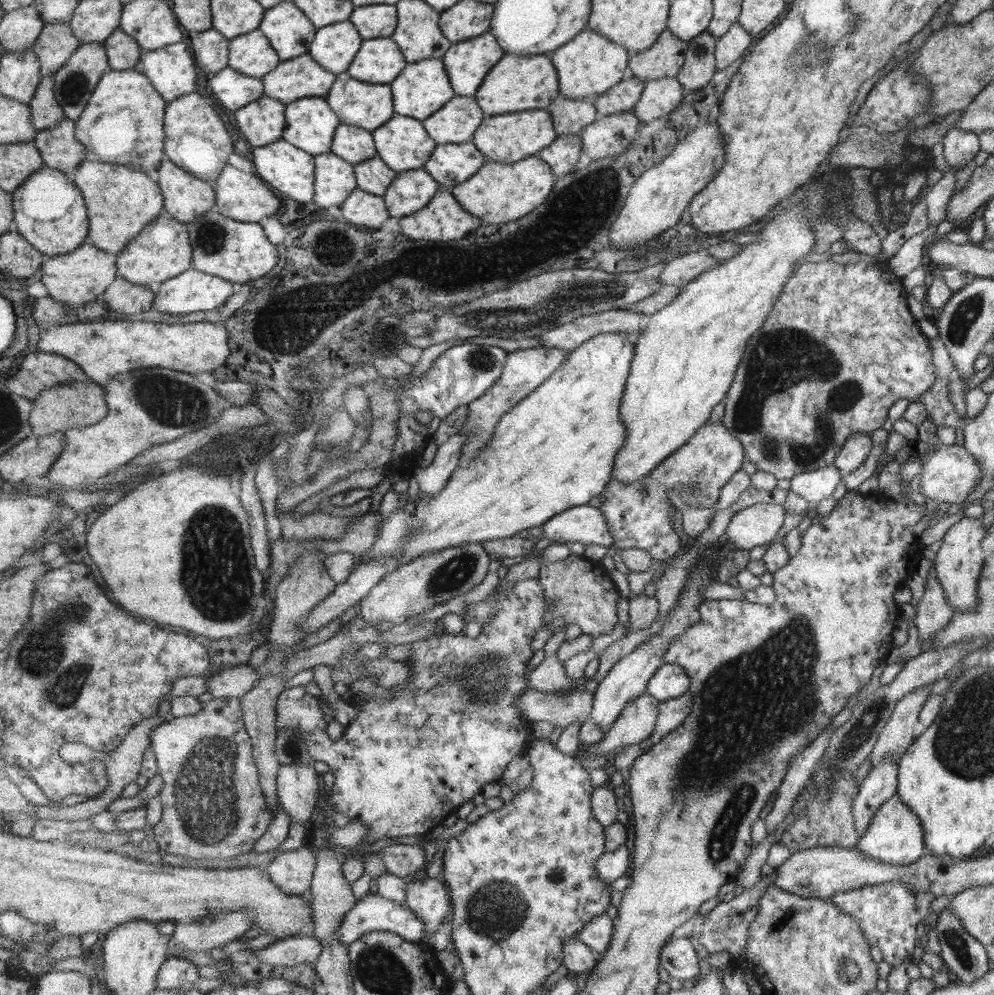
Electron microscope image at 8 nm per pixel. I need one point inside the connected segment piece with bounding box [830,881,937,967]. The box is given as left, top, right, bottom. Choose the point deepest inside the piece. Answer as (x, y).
(887, 914)

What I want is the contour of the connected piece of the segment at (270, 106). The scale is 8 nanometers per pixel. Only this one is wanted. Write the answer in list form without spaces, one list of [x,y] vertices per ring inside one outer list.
[[[267,94],[243,109],[235,111],[237,124],[255,147],[284,139],[287,130],[287,103]]]

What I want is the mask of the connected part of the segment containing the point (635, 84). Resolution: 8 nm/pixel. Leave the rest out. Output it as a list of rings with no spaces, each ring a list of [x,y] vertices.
[[[629,77],[614,89],[594,98],[601,116],[635,110],[647,88],[647,82],[636,77]]]

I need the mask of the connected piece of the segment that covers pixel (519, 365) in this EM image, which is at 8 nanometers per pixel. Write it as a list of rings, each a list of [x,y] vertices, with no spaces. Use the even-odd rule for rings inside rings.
[[[540,346],[528,350],[512,352],[508,357],[507,368],[504,374],[494,387],[492,387],[478,401],[469,404],[469,414],[461,432],[465,437],[465,444],[462,452],[460,467],[470,467],[479,458],[479,455],[490,445],[496,437],[499,425],[503,422],[504,416],[508,414],[520,402],[527,399],[539,389],[554,373],[559,372],[564,364],[567,364],[571,353],[560,348],[546,348]]]

